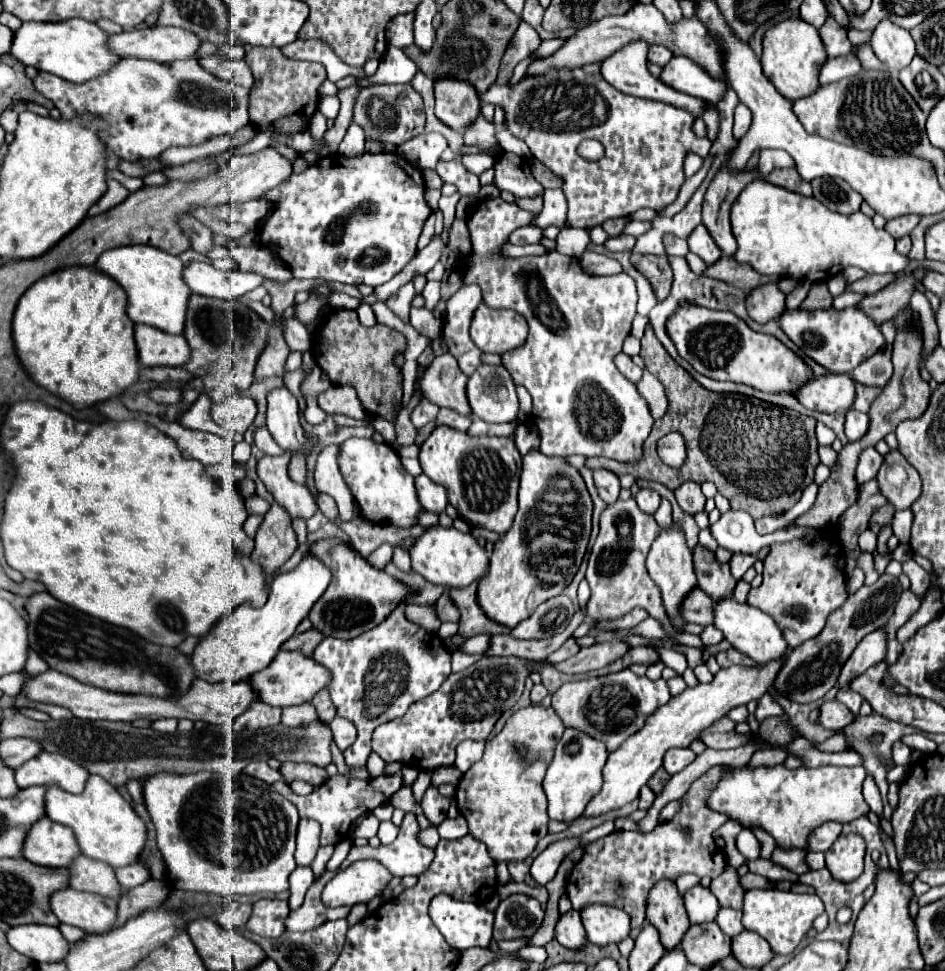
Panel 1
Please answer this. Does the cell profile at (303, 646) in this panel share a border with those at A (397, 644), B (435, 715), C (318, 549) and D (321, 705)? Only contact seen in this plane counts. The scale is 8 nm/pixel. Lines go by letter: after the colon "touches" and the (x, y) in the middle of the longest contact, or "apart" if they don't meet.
A: touches (316, 646)
B: apart
C: touches (318, 631)
D: apart

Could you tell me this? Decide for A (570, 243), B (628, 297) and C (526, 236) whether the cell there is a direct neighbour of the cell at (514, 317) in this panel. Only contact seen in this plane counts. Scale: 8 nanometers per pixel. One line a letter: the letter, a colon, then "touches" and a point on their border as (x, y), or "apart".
A: apart
B: touches (527, 331)
C: apart

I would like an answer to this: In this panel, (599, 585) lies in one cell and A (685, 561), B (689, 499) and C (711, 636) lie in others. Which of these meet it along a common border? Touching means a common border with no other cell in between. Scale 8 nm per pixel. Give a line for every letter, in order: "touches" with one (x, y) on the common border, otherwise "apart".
A: touches (657, 585)
B: apart
C: touches (701, 641)

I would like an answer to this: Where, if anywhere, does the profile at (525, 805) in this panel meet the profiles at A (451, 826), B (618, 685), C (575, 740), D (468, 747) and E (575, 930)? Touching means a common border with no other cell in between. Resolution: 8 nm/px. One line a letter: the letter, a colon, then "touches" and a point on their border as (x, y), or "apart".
A: touches (466, 821)
B: touches (559, 716)
C: touches (545, 772)
D: touches (478, 760)
E: apart

